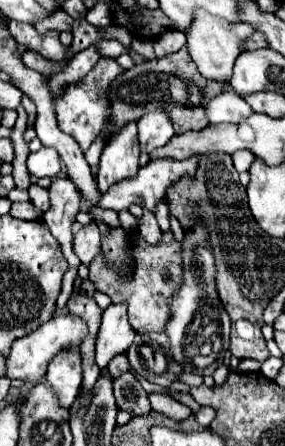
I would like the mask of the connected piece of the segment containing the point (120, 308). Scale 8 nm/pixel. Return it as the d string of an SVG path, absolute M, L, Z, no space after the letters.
M123 302L111 304L103 312L101 330L97 336L97 364L107 372L107 364L113 356L125 352L135 338L135 330L127 322L127 306Z

